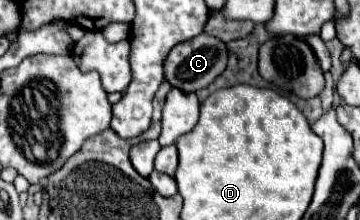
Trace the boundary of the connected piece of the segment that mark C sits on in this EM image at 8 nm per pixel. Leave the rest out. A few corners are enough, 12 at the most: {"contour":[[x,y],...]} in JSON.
{"contour":[[206,33],[174,47],[164,79],[182,91],[208,87],[228,63]]}

